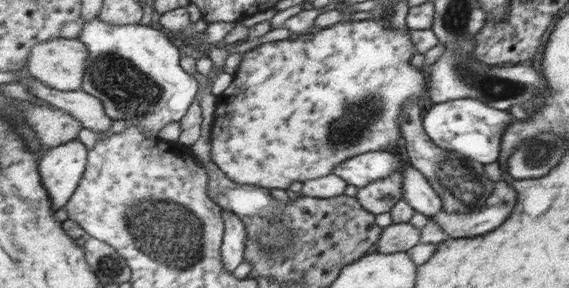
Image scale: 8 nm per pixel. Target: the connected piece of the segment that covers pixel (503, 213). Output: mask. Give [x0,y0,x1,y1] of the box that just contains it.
[430,180,516,238]

